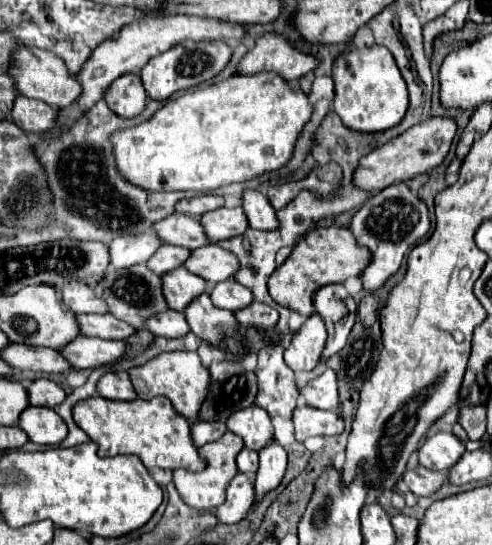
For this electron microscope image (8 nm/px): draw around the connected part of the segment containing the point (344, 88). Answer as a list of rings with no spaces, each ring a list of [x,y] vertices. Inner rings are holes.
[[[352,45],[350,51],[336,59],[332,75],[336,83],[334,109],[348,129],[360,133],[378,133],[392,129],[404,119],[408,111],[408,89],[388,49],[380,45],[358,49]]]

